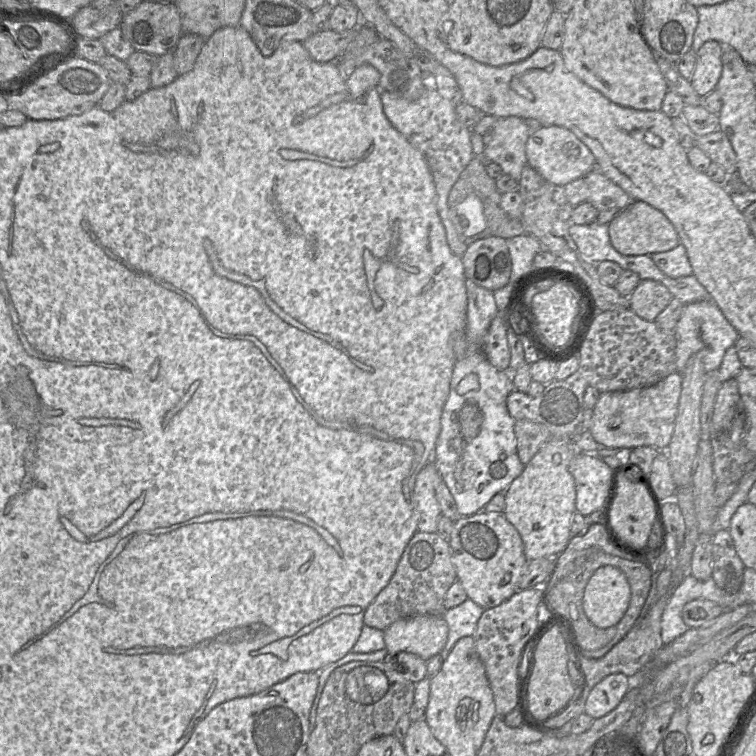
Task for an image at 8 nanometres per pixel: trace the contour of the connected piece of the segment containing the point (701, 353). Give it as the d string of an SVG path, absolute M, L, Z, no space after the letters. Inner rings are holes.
M712 300L685 304L674 330L676 338L676 372L682 374L691 356L701 359L705 372L718 370L726 350L734 346L738 332Z

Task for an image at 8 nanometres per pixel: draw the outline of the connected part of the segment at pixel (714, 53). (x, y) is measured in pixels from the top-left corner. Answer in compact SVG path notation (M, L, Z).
M708 40L696 51L696 63L689 79L695 92L705 97L715 90L722 71L722 45Z

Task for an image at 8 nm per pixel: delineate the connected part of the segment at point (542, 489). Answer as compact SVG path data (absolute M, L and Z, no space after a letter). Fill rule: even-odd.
M551 438L541 446L525 465L523 472L513 480L505 495L503 514L519 532L524 553L528 559L555 557L566 548L572 537L570 525L576 510L576 485L570 472L570 463L577 452L593 457L615 456L628 461L632 449L612 448L577 451L569 438Z

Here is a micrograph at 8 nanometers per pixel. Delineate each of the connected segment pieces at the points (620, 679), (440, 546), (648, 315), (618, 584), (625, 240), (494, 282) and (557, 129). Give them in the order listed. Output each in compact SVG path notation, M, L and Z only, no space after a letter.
M623 673L606 676L590 690L584 712L594 719L608 714L621 702L631 685L632 679Z
M416 531L410 538L388 584L377 594L364 613L364 623L385 630L395 621L420 614L441 614L445 595L457 580L448 539L438 532Z
M640 279L628 297L630 309L646 321L654 321L672 298L672 294L663 284L651 279Z
M617 567L598 568L589 579L583 597L584 612L598 628L617 626L626 613L631 589L626 575Z
M634 201L619 212L608 224L612 246L622 255L637 256L665 252L680 244L679 236L668 218L643 201Z
M490 236L474 241L461 260L465 277L480 287L495 291L509 280L511 260L504 238Z
M540 126L532 131L525 144L527 163L551 184L564 185L569 181L585 177L596 167L591 150L570 130L562 126Z

